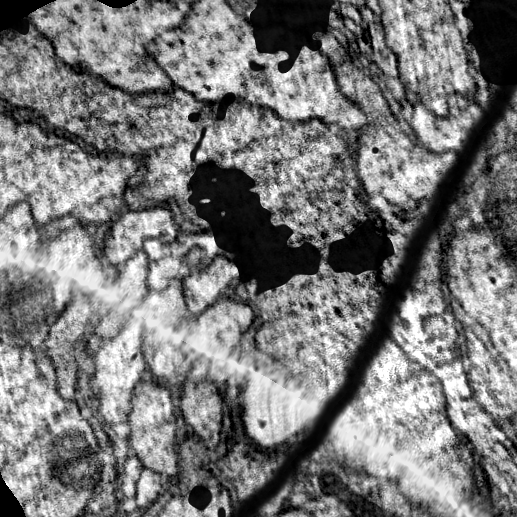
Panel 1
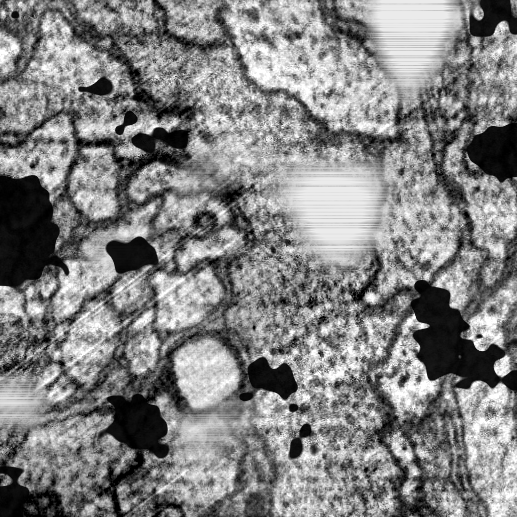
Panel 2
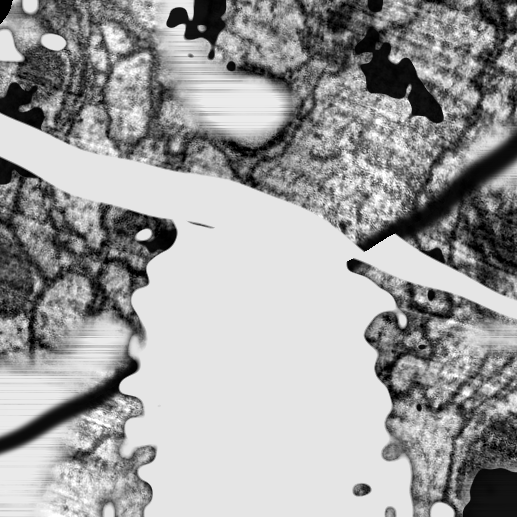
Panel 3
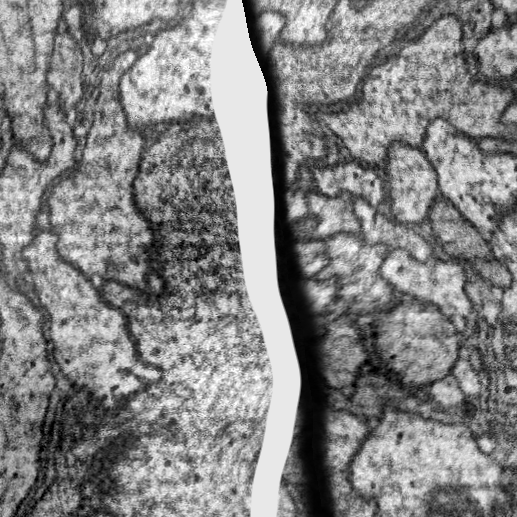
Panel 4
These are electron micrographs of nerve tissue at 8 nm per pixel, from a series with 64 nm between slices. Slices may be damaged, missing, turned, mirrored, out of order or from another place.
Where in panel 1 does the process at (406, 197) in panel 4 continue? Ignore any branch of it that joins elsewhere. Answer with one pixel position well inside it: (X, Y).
(68, 258)

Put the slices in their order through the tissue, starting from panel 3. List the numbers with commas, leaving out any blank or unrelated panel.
3, 1, 2, 4

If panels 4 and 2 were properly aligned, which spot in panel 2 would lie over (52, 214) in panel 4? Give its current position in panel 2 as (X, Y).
(459, 217)

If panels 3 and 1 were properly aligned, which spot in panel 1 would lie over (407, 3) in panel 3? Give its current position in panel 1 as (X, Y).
(397, 493)

